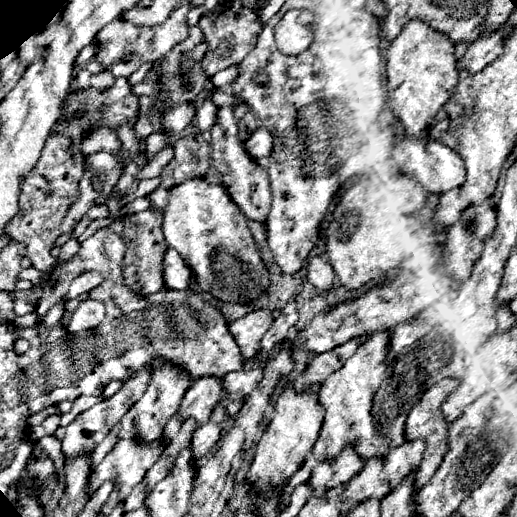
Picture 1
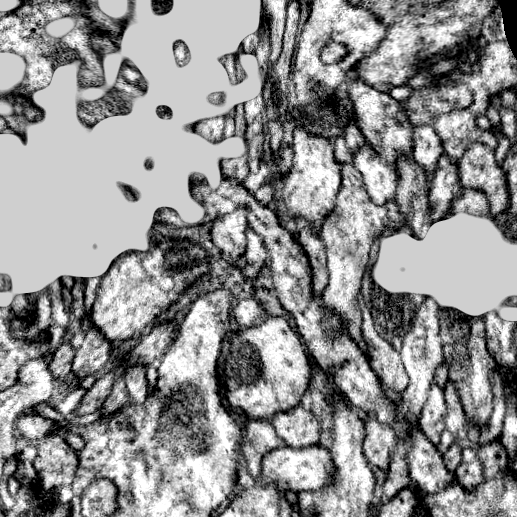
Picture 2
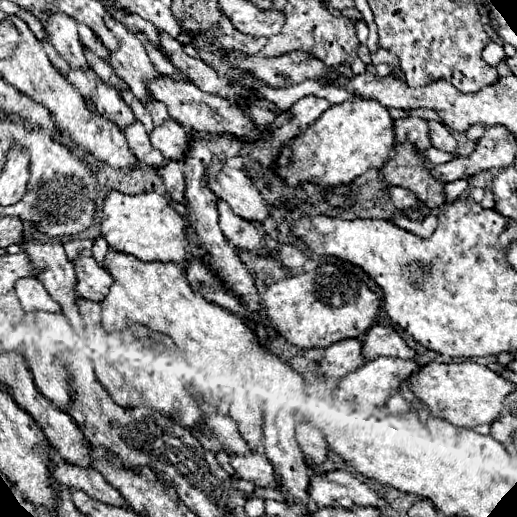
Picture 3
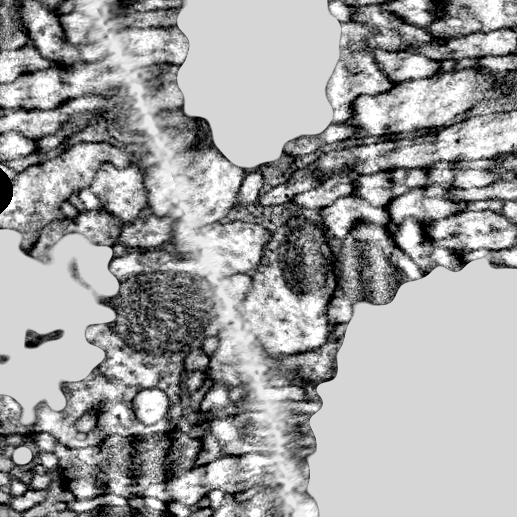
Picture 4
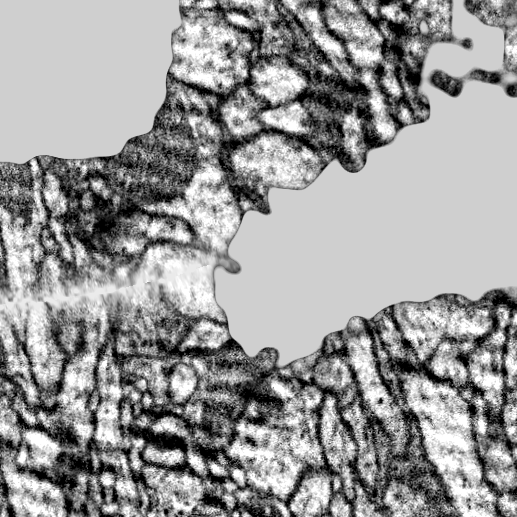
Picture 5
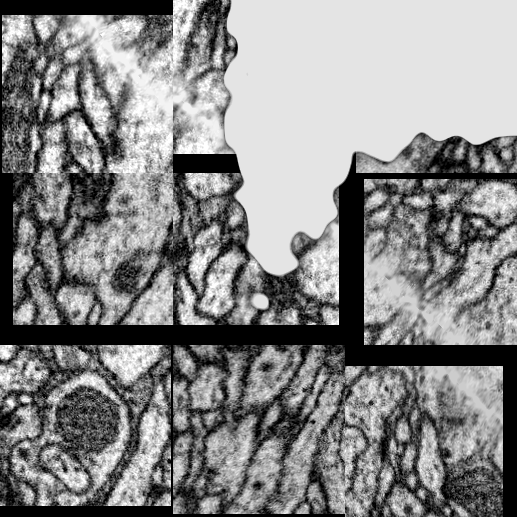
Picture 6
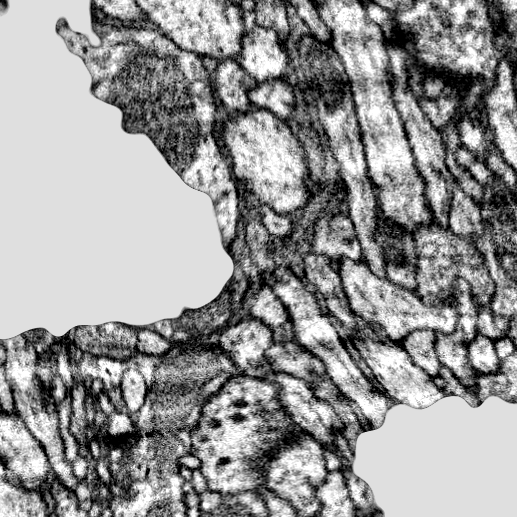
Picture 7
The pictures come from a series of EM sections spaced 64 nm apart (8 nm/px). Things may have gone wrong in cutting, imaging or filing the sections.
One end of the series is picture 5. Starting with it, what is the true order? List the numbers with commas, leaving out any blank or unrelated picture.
5, 7, 4, 1, 2, 3, 6

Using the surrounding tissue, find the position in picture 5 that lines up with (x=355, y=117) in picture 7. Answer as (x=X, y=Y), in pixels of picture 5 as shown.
(x=362, y=122)

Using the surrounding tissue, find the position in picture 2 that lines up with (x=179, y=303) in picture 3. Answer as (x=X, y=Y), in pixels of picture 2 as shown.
(x=339, y=267)

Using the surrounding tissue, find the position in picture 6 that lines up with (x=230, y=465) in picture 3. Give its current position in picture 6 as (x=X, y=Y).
(x=46, y=124)

